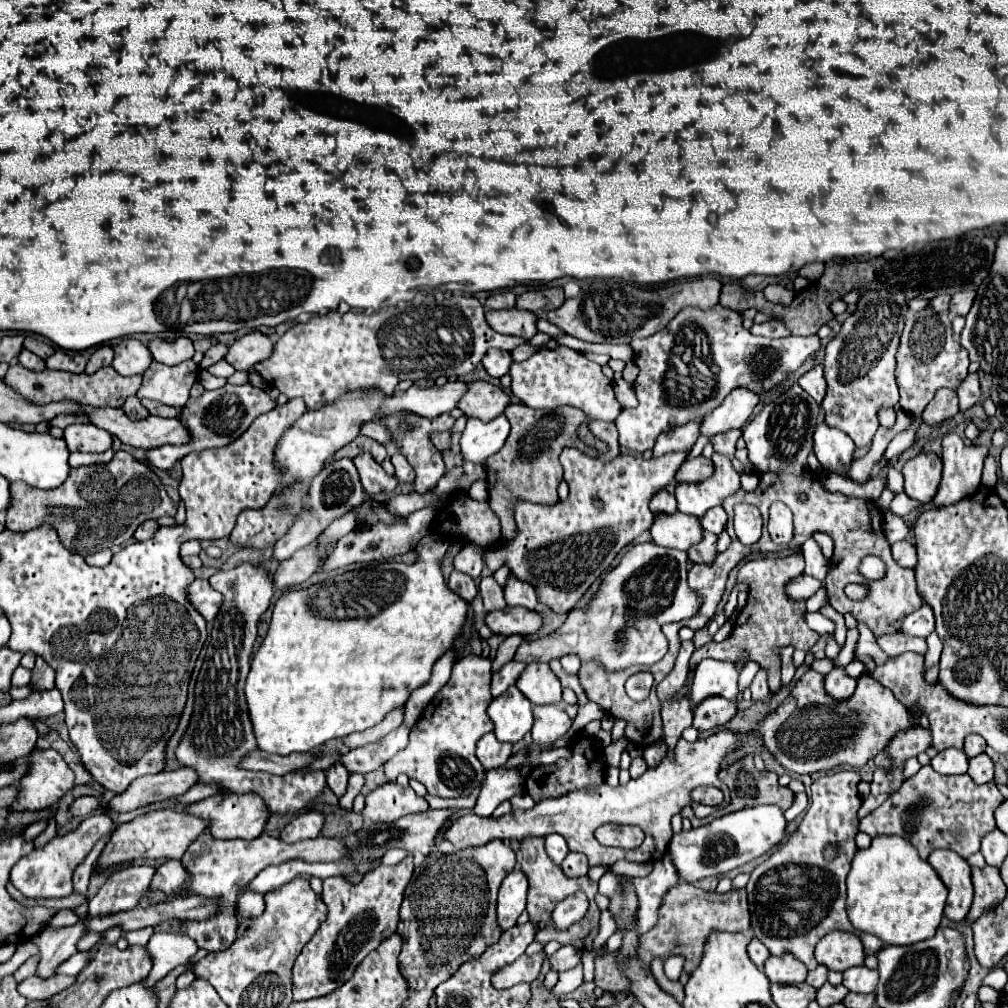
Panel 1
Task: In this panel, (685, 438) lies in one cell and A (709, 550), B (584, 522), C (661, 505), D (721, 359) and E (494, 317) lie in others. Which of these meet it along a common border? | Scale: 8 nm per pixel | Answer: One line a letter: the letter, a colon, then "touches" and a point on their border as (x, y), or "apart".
A: apart
B: touches (669, 453)
C: apart
D: touches (671, 429)
E: apart

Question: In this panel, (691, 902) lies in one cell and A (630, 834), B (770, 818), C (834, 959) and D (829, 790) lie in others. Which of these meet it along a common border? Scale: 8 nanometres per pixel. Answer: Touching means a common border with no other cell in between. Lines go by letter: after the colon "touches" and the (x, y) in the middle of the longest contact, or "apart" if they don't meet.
A: apart
B: touches (688, 882)
C: apart
D: touches (748, 907)

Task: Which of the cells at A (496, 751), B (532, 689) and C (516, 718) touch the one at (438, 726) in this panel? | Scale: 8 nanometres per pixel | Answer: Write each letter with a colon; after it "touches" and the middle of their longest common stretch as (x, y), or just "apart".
A: touches (477, 755)
B: apart
C: touches (489, 716)

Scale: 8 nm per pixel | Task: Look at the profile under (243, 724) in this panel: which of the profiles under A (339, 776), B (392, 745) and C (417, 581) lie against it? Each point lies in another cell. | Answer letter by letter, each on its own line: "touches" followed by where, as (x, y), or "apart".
A: touches (325, 777)
B: touches (316, 769)
C: touches (247, 704)

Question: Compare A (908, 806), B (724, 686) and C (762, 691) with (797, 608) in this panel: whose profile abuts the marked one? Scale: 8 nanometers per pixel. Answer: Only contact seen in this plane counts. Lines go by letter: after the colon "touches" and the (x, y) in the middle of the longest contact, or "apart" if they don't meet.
A: apart
B: touches (716, 658)
C: touches (767, 679)

